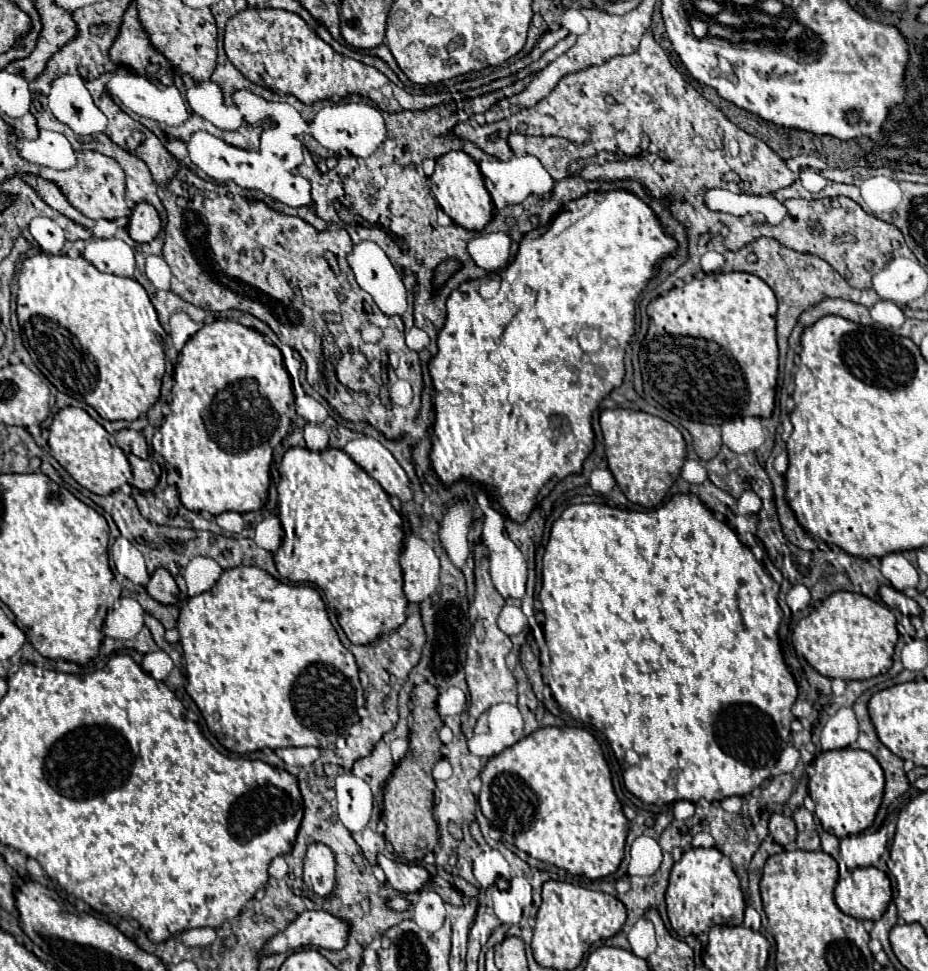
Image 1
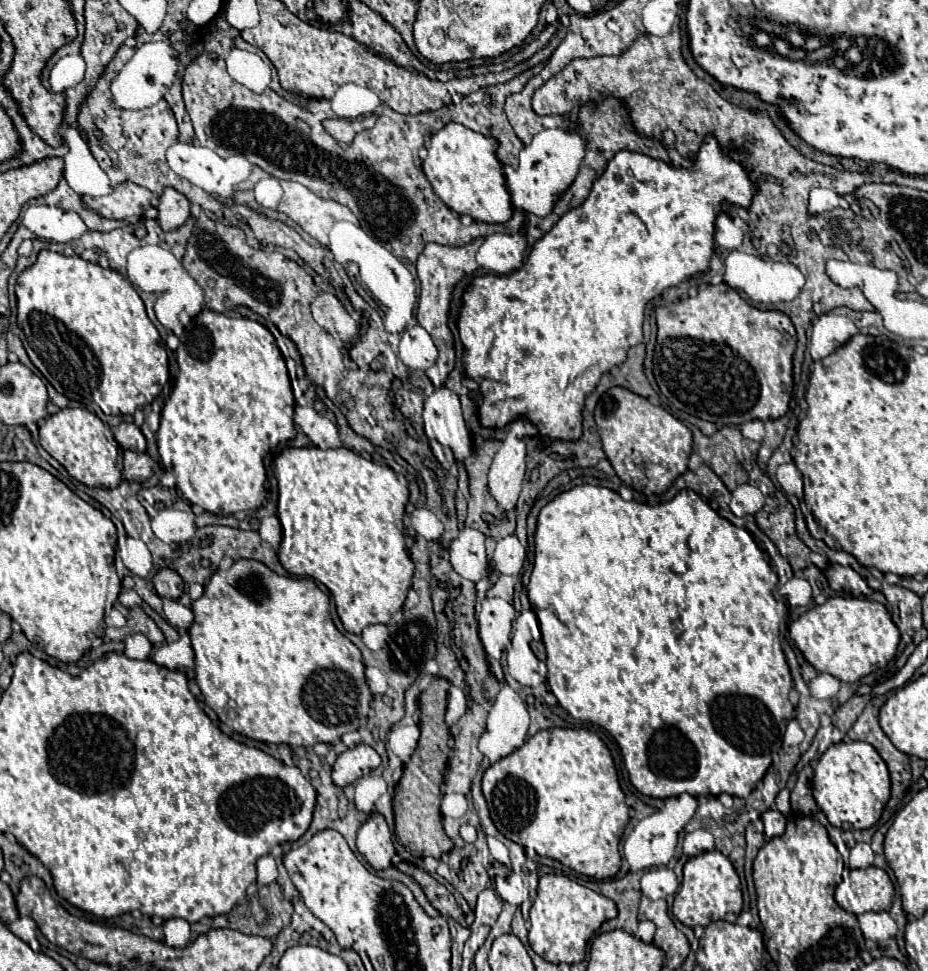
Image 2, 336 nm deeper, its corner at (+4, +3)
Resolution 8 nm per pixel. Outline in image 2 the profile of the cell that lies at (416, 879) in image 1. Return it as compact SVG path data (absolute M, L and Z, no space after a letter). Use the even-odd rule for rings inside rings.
M371 814L365 820L357 834L357 850L375 870L385 870L393 864L391 858L395 856L395 848L383 816Z

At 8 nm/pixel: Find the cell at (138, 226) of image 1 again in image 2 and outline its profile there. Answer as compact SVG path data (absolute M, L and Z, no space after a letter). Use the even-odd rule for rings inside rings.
M165 188L165 192L159 196L157 212L159 212L157 216L159 226L163 230L175 230L189 218L189 202L173 188Z

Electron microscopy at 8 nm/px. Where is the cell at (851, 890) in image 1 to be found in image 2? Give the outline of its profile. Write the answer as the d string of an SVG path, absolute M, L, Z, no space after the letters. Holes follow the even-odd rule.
M869 866L863 870L849 870L849 888L837 894L841 908L853 914L883 912L893 904L895 888L889 874L881 868Z

